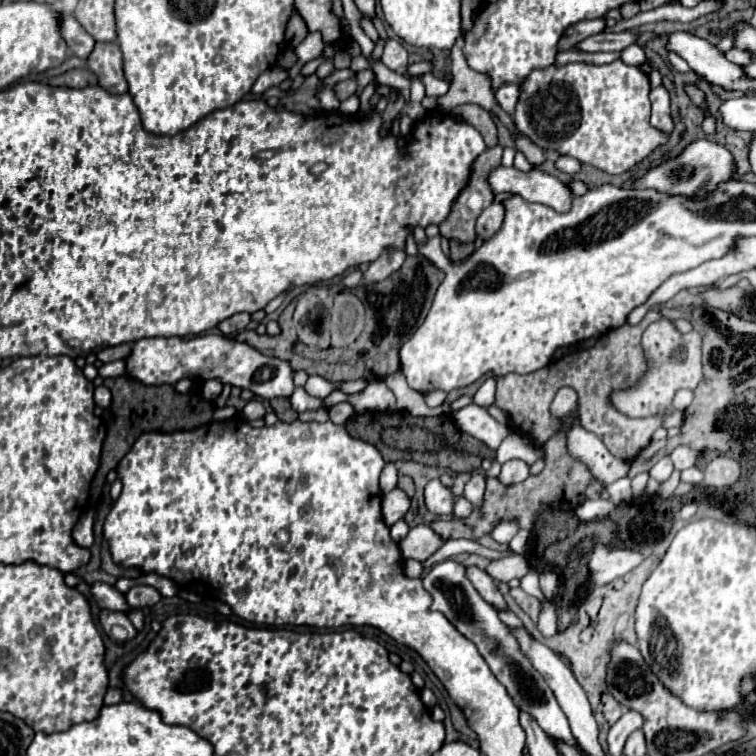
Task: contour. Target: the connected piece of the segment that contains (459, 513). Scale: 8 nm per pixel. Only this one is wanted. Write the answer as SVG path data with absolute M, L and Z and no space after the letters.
M458 498L454 506L454 518L468 518L472 514L472 504L466 498Z

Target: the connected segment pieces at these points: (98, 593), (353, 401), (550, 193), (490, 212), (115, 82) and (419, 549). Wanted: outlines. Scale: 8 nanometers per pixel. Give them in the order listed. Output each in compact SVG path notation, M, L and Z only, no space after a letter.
M94 584L92 586L92 594L98 602L100 608L106 608L106 610L114 610L114 612L132 612L132 608L128 606L126 598L122 592L118 592L114 586L108 586L108 584Z
M382 380L368 382L368 386L356 394L334 390L324 398L324 408L330 410L340 402L348 402L356 414L376 412L376 410L396 410L396 398Z
M500 166L500 168L492 170L488 182L490 182L494 194L512 192L512 194L522 196L528 202L540 202L558 212L570 210L570 202L574 200L572 188L566 182L562 182L556 176L550 176L542 170L520 172L516 168Z
M494 202L492 206L488 206L476 220L476 234L482 238L482 240L488 240L492 238L500 228L502 228L502 222L504 222L504 204L502 202Z
M96 42L86 62L88 68L98 76L100 86L110 94L122 94L128 90L124 70L122 70L122 52L118 44Z
M416 526L408 532L408 536L398 546L404 560L412 558L412 560L424 562L442 546L442 542L444 540L436 536L436 532L432 532L428 526Z

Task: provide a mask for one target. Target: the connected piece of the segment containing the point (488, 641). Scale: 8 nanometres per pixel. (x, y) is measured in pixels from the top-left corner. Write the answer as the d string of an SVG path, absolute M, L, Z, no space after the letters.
M444 560L442 570L426 572L422 576L422 582L424 582L424 590L432 596L432 606L430 608L442 612L460 634L464 634L470 642L474 642L474 646L478 648L478 652L482 654L486 664L490 666L492 674L508 690L514 704L522 712L528 712L530 716L534 716L538 726L550 738L558 738L558 740L576 744L576 740L574 740L574 736L570 732L566 714L558 706L558 702L554 698L554 692L550 690L550 686L546 686L546 680L538 674L538 670L534 670L534 666L526 658L526 654L522 654L516 636L500 620L498 612L474 590L472 582L466 578L466 566L458 564L454 560Z

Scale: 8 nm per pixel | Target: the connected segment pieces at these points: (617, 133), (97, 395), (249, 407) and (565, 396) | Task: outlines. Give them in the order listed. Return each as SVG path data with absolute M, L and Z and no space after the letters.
M622 60L604 66L552 64L546 70L534 70L520 84L514 124L546 152L572 156L608 174L622 174L668 142L668 134L650 124L648 94L648 74L640 66L628 66Z
M98 386L96 392L94 392L94 402L100 406L100 408L108 408L110 402L112 402L112 396L110 396L110 390L106 386Z
M250 400L250 402L244 406L242 414L244 414L246 420L256 420L256 418L264 418L266 410L264 410L262 402L258 402L258 400Z
M562 388L554 402L552 402L552 414L558 416L562 422L566 420L566 416L570 412L576 412L578 410L578 404L576 404L576 392L572 388Z

